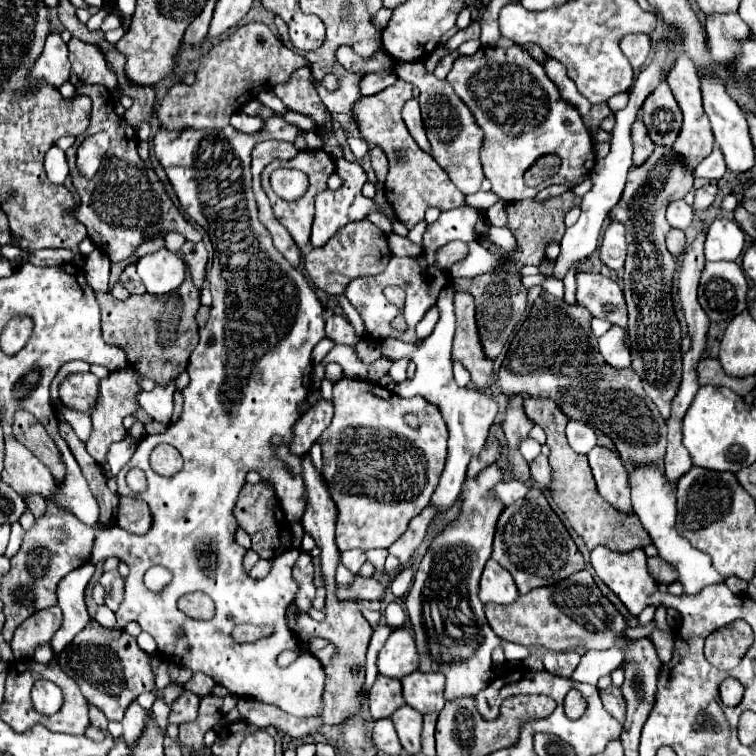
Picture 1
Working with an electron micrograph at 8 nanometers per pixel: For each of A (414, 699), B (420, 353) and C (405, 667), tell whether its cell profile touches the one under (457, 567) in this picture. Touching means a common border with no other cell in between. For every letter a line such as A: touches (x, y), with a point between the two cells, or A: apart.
A: touches (443, 676)
B: touches (461, 486)
C: touches (417, 649)

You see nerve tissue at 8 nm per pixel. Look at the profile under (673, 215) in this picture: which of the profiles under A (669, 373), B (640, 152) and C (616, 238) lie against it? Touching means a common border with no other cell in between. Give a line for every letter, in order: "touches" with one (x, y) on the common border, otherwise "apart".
A: touches (666, 210)
B: apart
C: apart

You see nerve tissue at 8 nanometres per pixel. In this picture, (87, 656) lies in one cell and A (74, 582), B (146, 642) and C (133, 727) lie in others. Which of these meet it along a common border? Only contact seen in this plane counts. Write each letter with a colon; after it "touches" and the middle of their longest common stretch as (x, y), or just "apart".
A: touches (74, 637)
B: touches (140, 647)
C: touches (126, 710)

